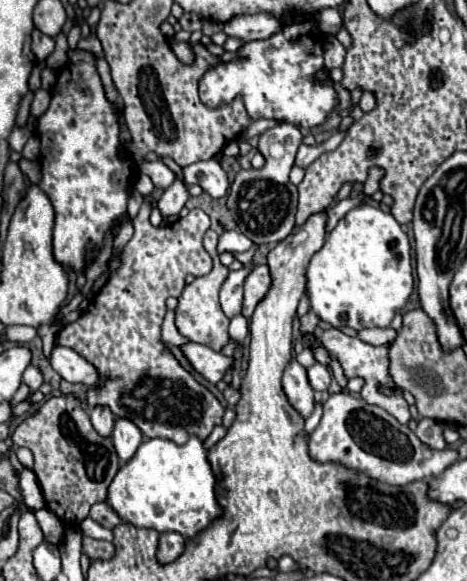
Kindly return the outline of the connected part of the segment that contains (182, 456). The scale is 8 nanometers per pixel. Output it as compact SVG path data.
M192 435L184 445L170 439L146 439L136 455L118 469L106 503L124 523L150 527L158 533L180 533L184 539L194 539L224 515L216 499L216 475L198 435Z

